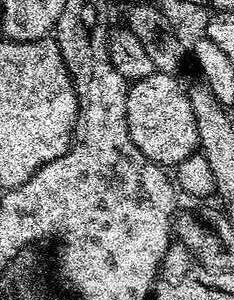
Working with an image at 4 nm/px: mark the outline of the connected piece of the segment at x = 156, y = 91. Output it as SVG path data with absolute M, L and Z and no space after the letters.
M159 71L146 79L133 81L128 87L126 119L130 127L130 139L158 166L174 167L192 153L197 152L198 123L194 123L194 107L190 107L188 89L180 86L179 76Z

